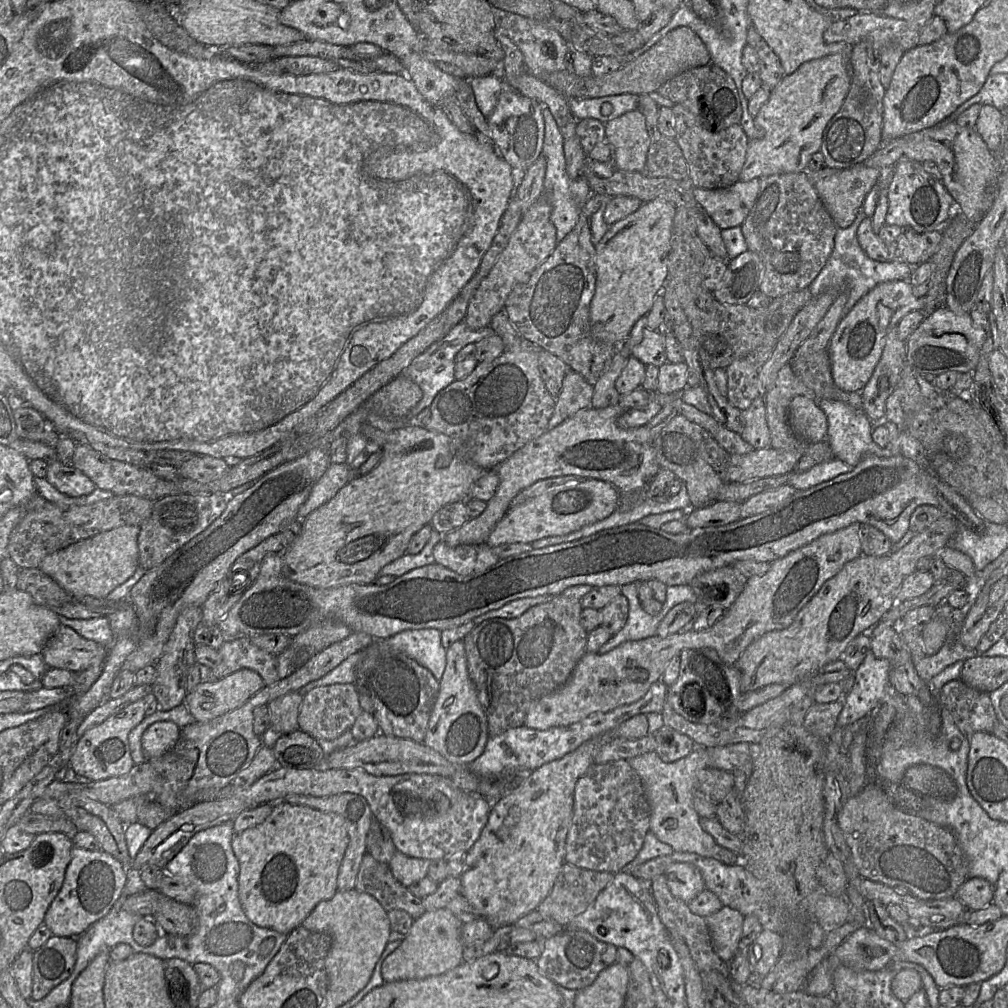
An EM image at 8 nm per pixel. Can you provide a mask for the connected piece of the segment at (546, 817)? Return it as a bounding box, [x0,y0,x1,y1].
[460,714,648,929]

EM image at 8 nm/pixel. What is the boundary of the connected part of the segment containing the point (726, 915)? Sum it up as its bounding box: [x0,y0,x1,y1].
[705,906,744,964]

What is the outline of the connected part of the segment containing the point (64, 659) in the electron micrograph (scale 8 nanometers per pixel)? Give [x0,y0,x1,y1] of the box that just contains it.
[41,625,108,673]

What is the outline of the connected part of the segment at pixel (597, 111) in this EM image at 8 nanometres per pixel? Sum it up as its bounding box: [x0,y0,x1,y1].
[569,93,638,123]

